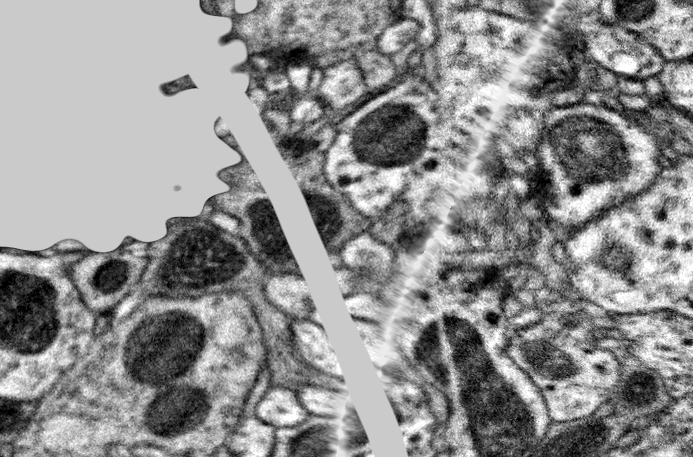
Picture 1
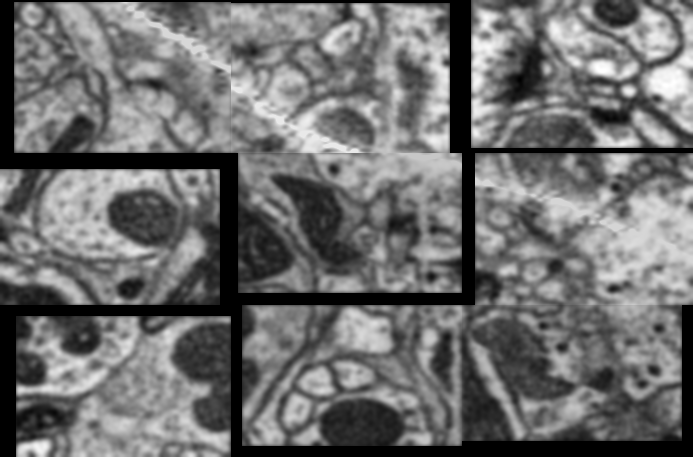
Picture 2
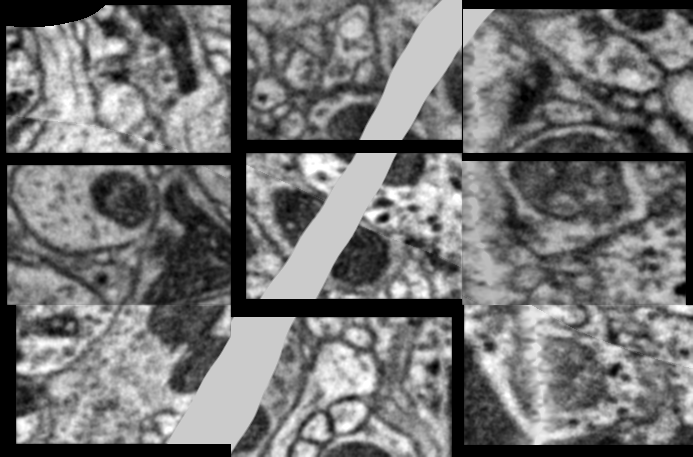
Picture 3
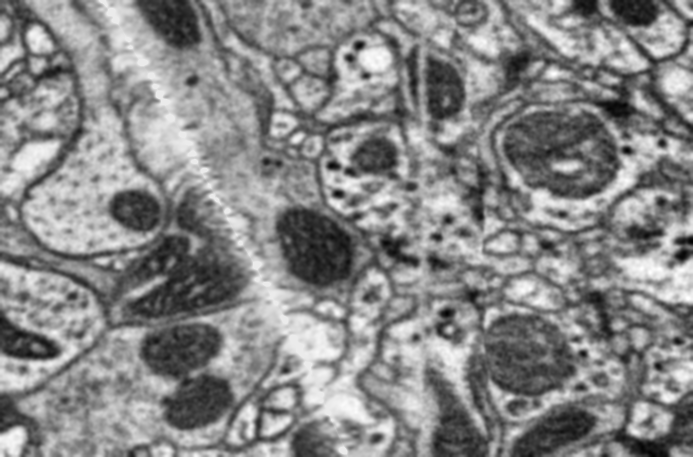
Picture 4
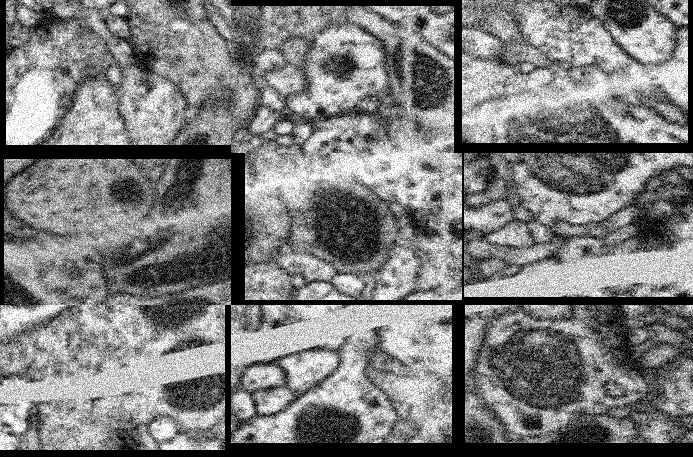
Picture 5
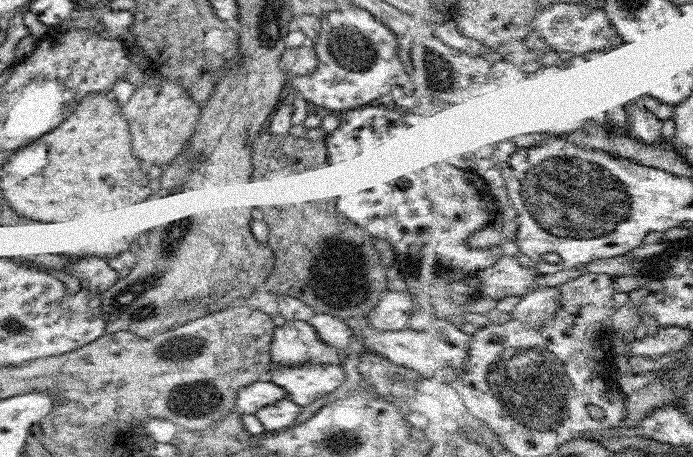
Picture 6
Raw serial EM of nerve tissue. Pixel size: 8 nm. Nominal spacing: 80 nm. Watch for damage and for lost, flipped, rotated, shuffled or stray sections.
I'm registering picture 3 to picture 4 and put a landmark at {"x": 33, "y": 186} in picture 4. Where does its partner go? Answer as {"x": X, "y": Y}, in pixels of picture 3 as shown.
{"x": 17, "y": 172}

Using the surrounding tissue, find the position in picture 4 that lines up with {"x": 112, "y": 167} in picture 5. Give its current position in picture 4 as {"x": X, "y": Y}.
{"x": 121, "y": 184}

